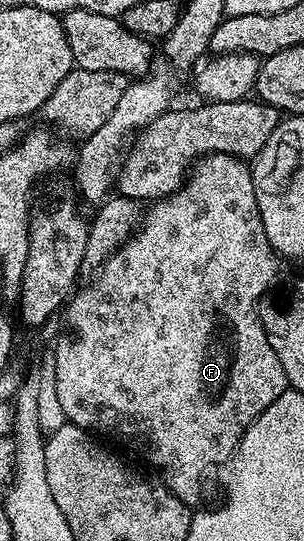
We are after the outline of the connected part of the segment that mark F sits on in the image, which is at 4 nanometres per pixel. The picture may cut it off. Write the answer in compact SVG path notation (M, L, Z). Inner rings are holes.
M208 153L193 166L185 184L177 192L148 206L143 224L113 256L106 259L96 274L97 281L91 282L86 289L78 288L68 302L69 325L73 333L65 333L58 339L55 352L55 388L59 391L59 403L63 407L66 422L77 425L90 435L101 439L110 437L134 449L147 464L154 465L161 472L160 480L184 505L197 507L201 501L201 476L205 469L212 465L224 466L251 422L260 413L267 411L267 407L271 407L271 403L275 403L275 399L279 399L279 395L283 395L287 388L283 363L277 358L271 333L265 330L261 313L257 310L261 296L277 277L277 261L278 254L274 253L267 239L267 231L263 231L263 219L255 199L252 168L242 158L232 157L230 153Z

